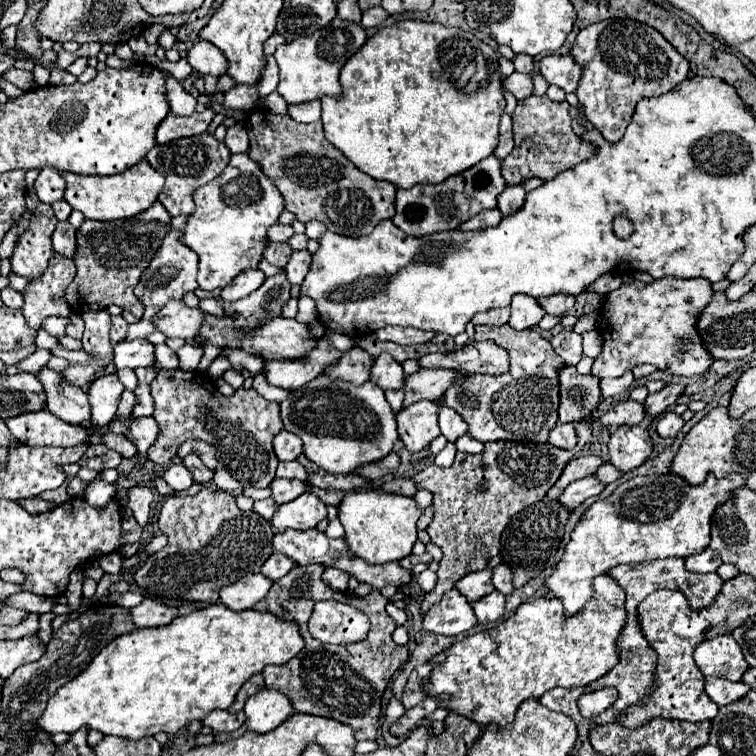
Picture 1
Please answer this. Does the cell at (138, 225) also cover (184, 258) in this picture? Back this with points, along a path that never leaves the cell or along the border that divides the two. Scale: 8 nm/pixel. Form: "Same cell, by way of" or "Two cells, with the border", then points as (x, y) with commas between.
Two cells, with the border (140, 319), (145, 313), (145, 305), (138, 296), (135, 296), (135, 288), (143, 272), (146, 271), (147, 266), (162, 246), (165, 236), (172, 229)

